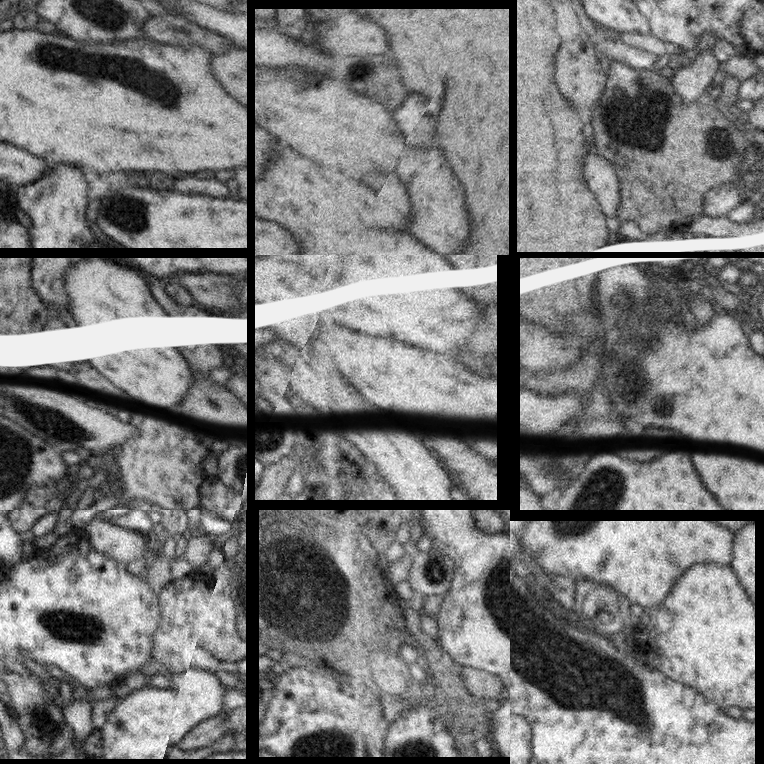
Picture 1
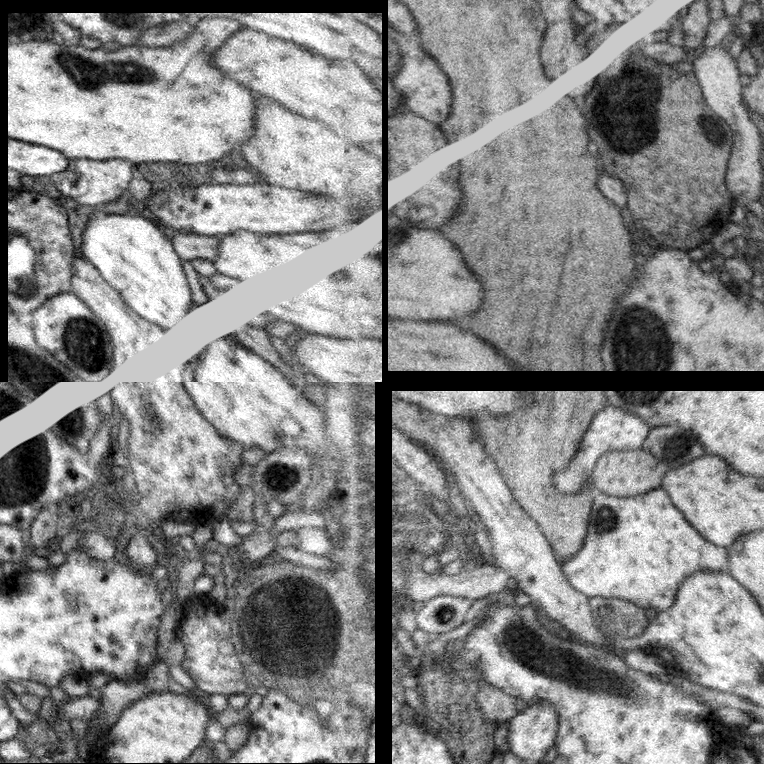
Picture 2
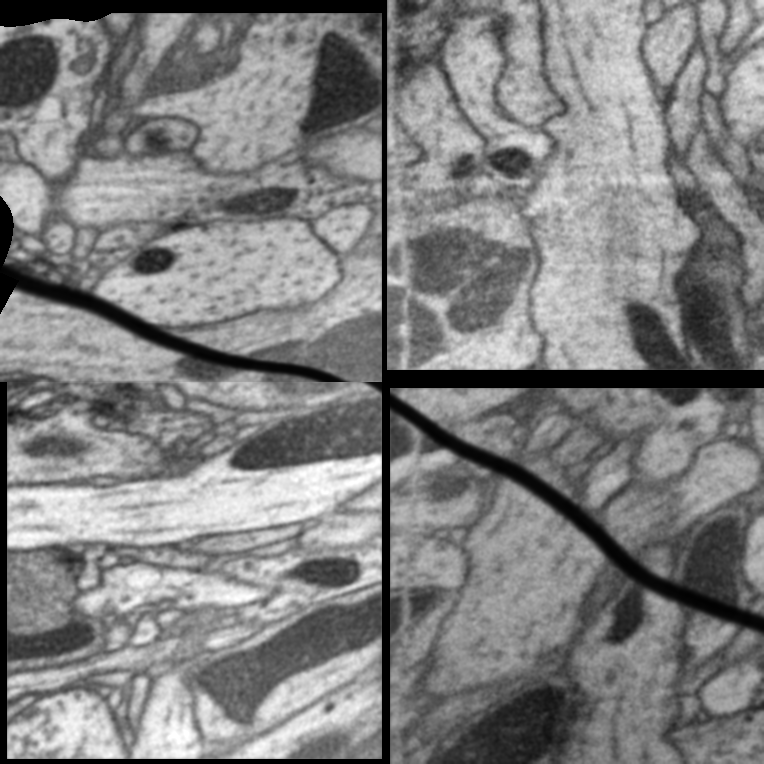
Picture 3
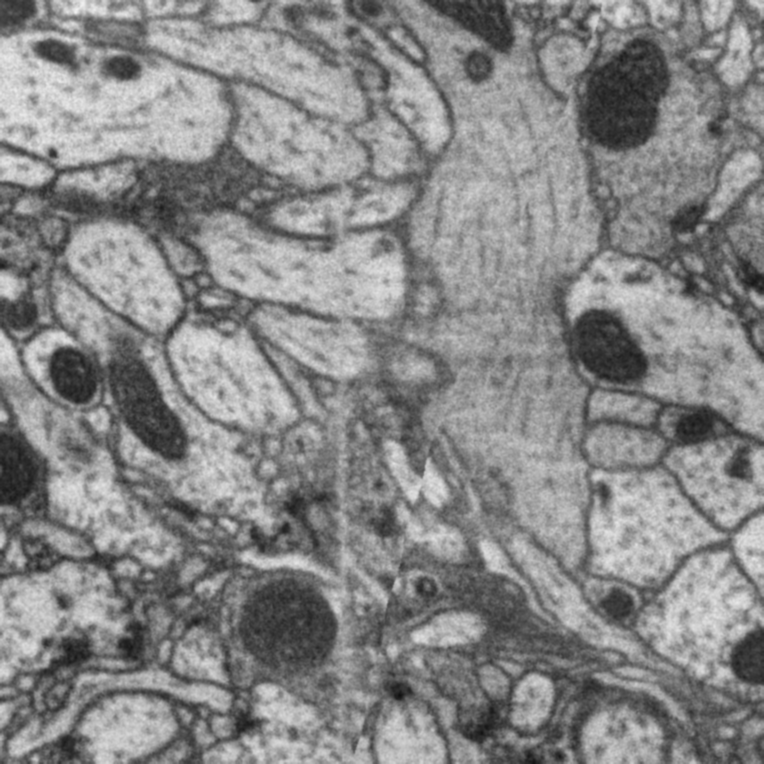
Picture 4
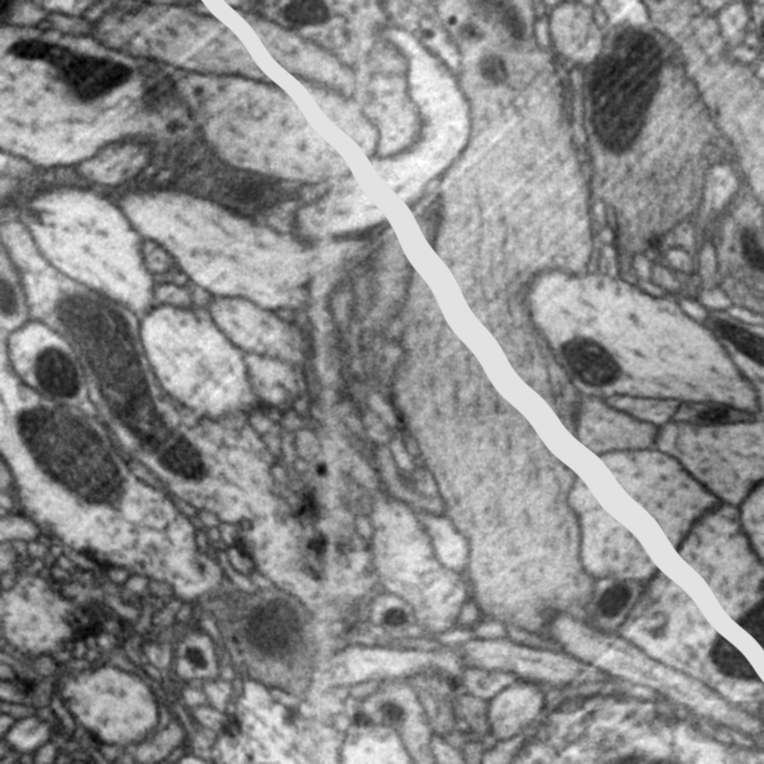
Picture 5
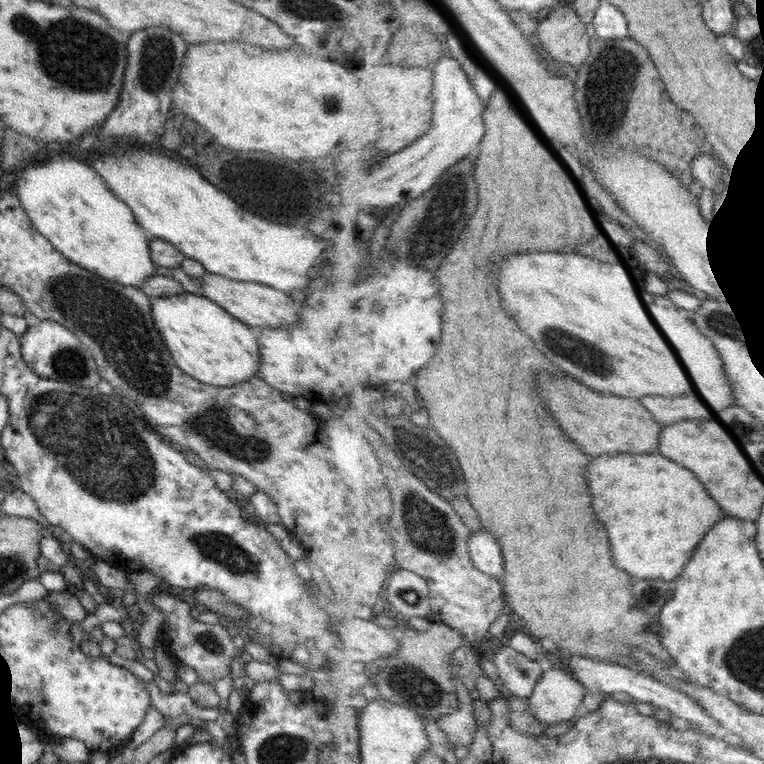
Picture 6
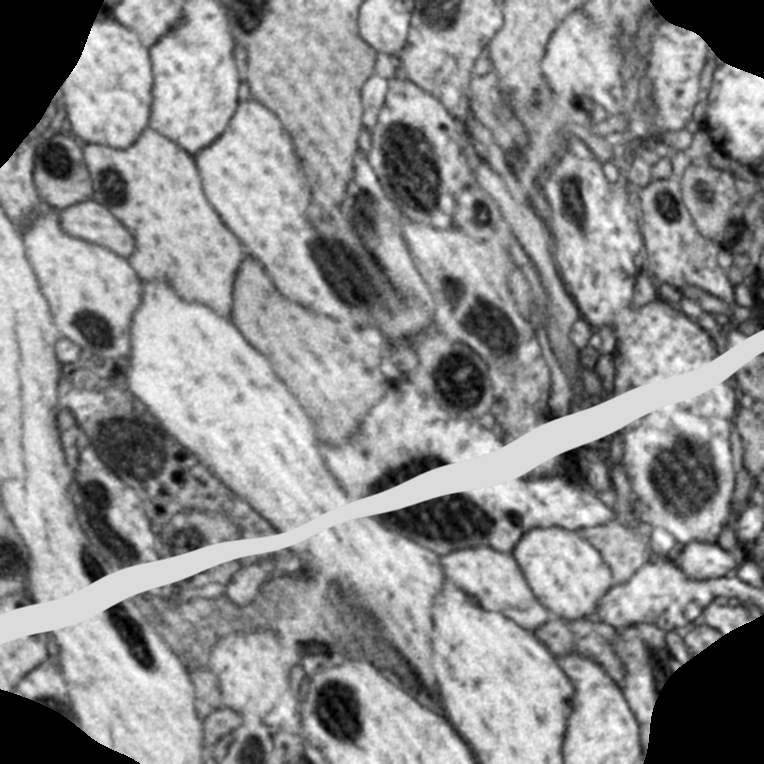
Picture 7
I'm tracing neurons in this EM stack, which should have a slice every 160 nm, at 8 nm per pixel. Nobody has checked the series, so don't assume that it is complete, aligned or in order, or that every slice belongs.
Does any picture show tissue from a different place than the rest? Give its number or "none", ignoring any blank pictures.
3

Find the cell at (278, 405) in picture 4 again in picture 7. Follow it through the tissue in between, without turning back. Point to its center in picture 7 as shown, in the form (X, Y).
(570, 578)

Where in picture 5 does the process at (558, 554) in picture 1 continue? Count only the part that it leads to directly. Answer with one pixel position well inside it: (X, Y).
(651, 504)

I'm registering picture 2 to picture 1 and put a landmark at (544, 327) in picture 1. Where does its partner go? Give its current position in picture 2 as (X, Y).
(562, 298)

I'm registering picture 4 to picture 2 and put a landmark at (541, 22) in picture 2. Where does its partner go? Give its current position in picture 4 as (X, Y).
(537, 43)

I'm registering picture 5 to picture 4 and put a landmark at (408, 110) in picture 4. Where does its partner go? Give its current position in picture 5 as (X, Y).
(424, 100)

